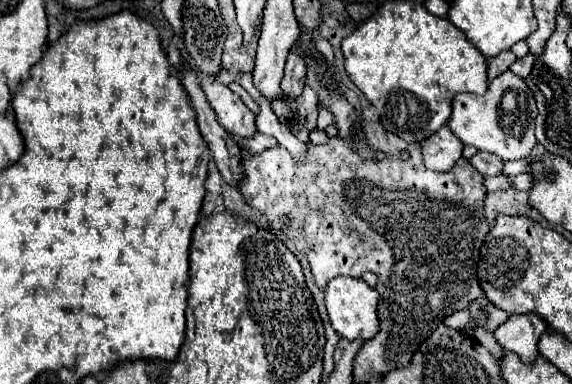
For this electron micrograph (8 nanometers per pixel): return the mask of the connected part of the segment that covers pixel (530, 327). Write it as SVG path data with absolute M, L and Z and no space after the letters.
M512 314L496 332L496 340L504 350L516 352L524 364L532 364L538 356L538 340L548 324L536 314Z

